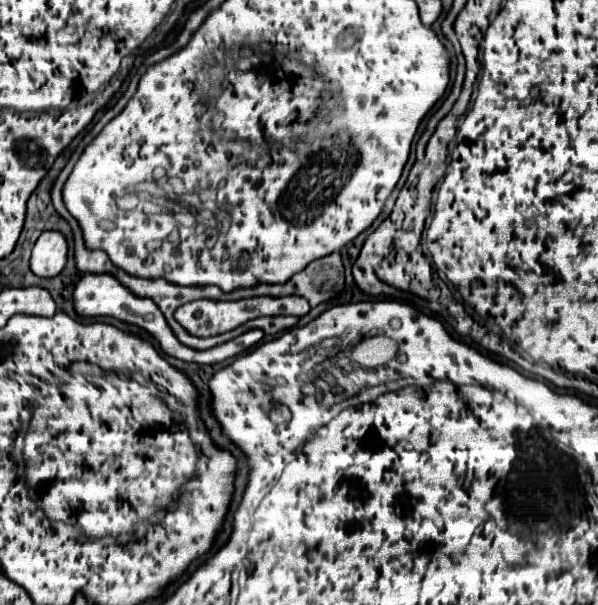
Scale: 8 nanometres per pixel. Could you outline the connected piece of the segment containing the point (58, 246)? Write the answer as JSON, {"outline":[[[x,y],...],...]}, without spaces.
{"outline":[[[43,231],[31,253],[31,271],[39,277],[55,277],[67,261],[67,239],[61,231]]]}

